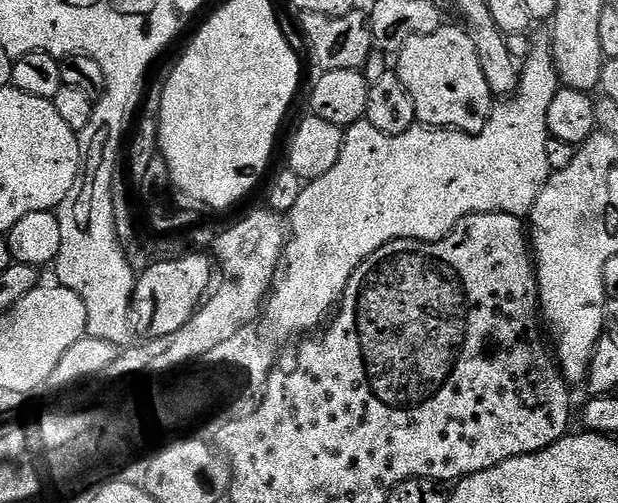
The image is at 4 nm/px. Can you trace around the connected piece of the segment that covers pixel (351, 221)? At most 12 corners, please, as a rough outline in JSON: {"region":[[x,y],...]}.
{"region":[[549,48],[477,135],[344,132],[290,212],[266,299],[323,324],[354,269],[468,215],[531,216]]}

